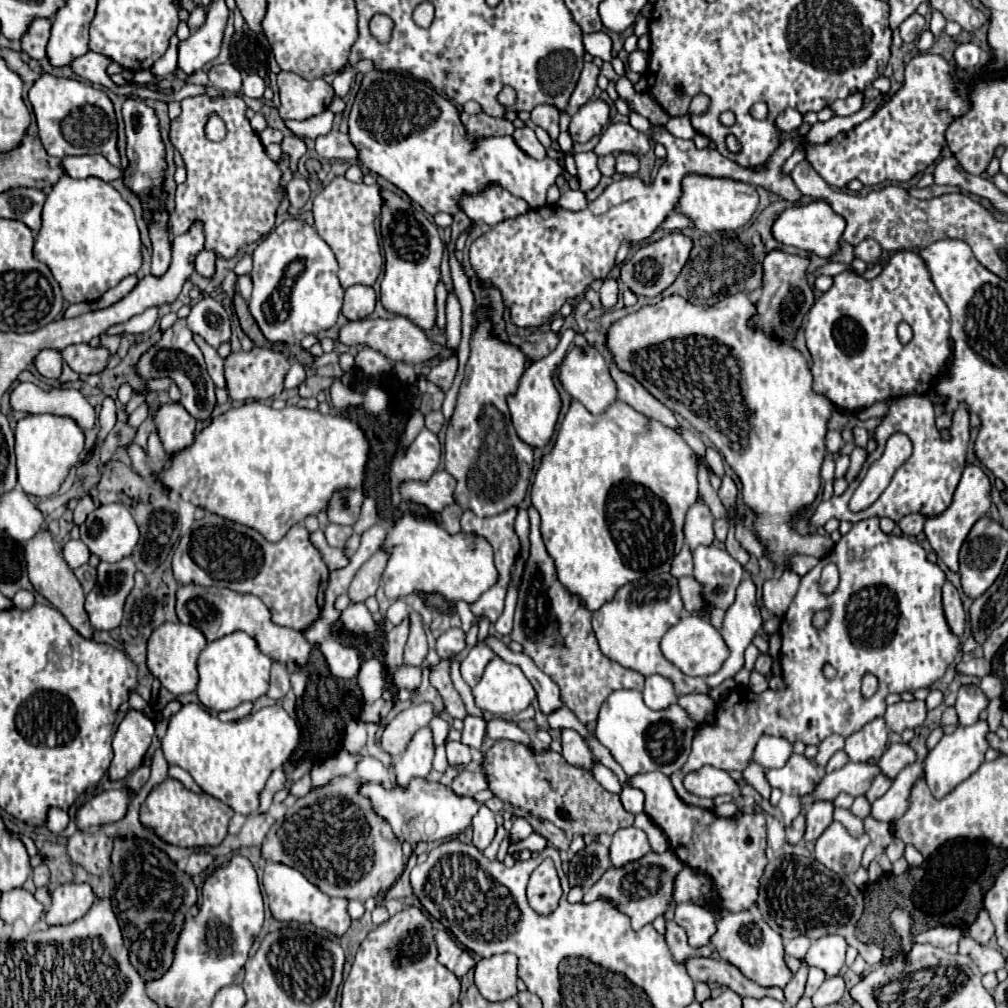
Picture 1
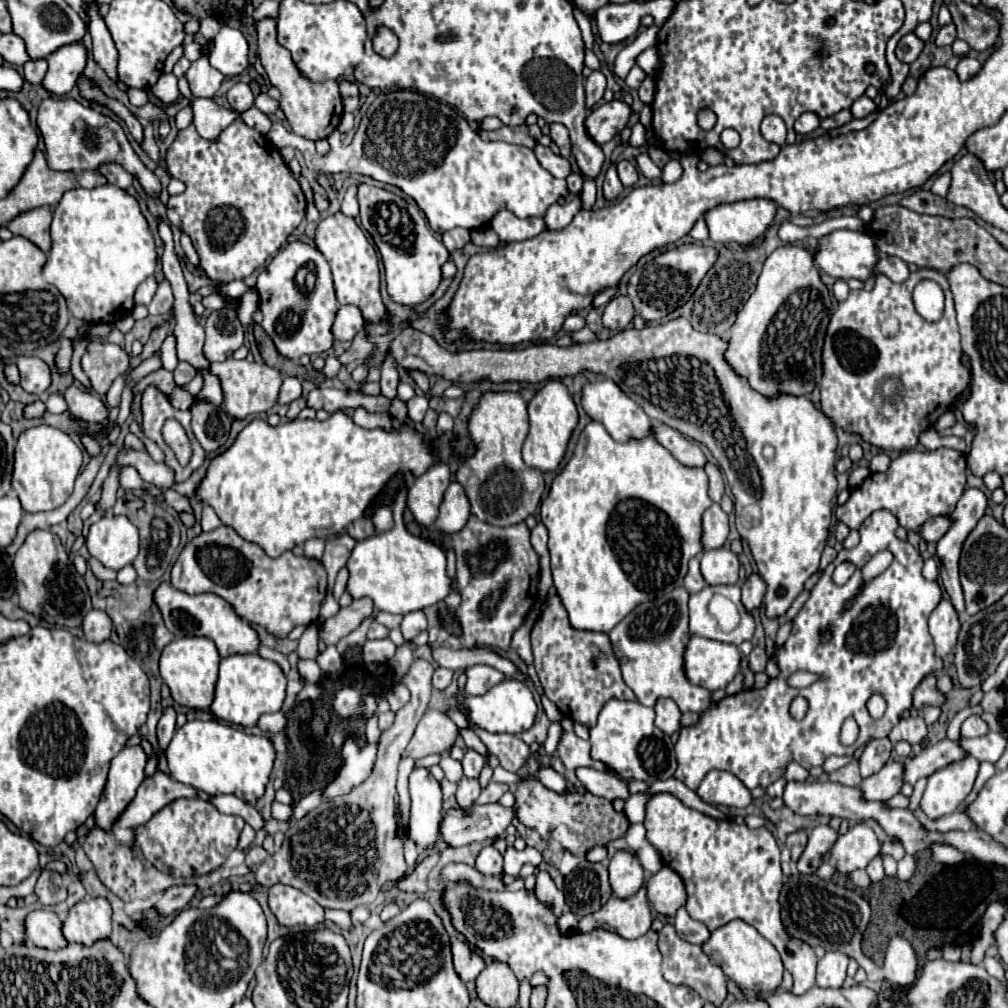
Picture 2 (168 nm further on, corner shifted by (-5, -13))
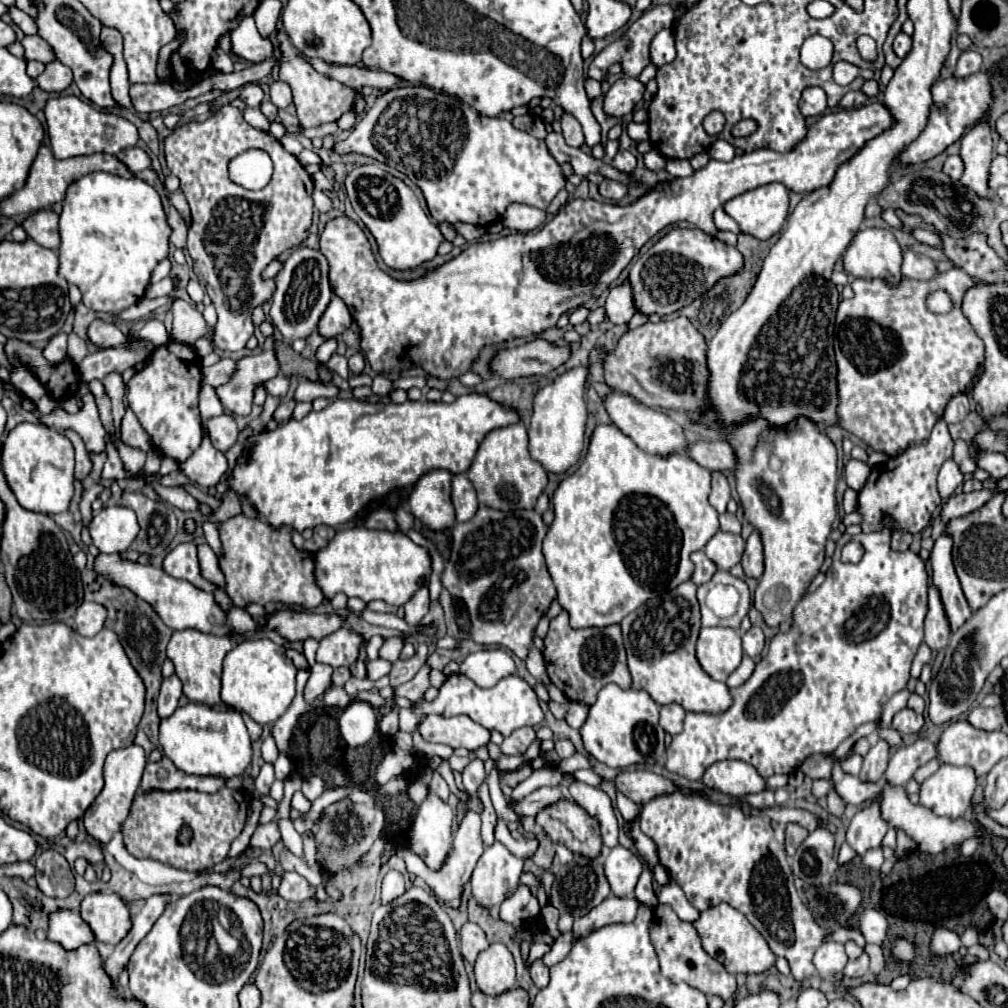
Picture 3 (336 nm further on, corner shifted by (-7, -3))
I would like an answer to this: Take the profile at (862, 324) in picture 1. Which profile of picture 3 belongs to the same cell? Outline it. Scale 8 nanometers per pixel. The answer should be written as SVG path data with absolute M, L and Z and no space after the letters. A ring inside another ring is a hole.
M951 268L951 270L947 270L947 272L939 272L939 276L935 276L935 280L909 280L909 278L903 278L899 284L887 284L885 280L875 280L875 278L873 278L873 280L869 280L869 278L857 278L857 280L853 280L851 288L853 288L855 296L849 298L849 300L843 300L843 302L839 304L837 318L835 318L835 360L837 360L837 392L839 392L837 416L839 416L839 426L841 426L841 428L849 430L849 432L855 434L857 438L861 438L863 442L867 442L869 446L873 446L873 450L885 452L885 454L889 454L889 456L897 456L897 454L905 452L909 444L915 444L915 442L921 442L921 440L927 440L927 438L929 438L929 432L931 432L933 424L941 418L941 414L943 414L947 402L949 402L955 394L963 392L963 390L973 382L973 378L975 378L975 374L977 374L977 368L979 368L979 364L983 362L983 350L985 350L985 348L983 348L983 342L975 336L971 324L967 322L967 318L965 318L965 316L961 314L961 310L959 310L961 298L963 298L963 294L967 292L967 288L971 288L971 286L973 286L973 278L967 276L967 274L965 274L963 270L959 270L959 268ZM939 288L947 290L947 292L951 294L951 298L953 298L953 304L955 304L955 308L953 308L949 314L941 314L941 316L931 314L931 312L927 310L927 306L925 306L927 292L939 290Z

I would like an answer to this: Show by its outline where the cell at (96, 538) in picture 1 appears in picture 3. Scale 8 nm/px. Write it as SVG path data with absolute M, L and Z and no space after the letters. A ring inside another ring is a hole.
M105 506L89 524L93 544L107 554L125 552L139 534L137 516L125 506Z

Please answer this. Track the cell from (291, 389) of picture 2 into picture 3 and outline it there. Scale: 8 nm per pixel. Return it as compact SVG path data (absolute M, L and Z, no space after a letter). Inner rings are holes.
M277 374L273 380L269 380L269 382L265 384L265 390L267 390L271 396L283 398L283 396L287 394L289 386L291 386L291 378L287 378L287 376L283 376L283 374Z

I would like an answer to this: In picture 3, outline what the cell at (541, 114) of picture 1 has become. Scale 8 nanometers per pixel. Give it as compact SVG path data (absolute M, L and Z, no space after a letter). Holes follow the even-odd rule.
M563 114L561 116L561 128L563 128L563 138L569 146L581 146L583 144L583 132L579 122L571 116L571 114Z

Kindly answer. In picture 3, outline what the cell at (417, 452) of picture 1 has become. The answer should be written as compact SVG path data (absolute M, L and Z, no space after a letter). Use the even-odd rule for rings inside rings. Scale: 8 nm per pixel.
M429 470L411 488L411 512L431 530L445 530L455 520L455 510L449 498L451 476L449 470Z

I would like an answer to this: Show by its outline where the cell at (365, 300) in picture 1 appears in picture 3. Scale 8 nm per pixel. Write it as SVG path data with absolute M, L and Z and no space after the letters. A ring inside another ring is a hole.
M333 296L327 310L325 310L325 314L319 320L321 336L335 338L335 336L343 334L351 324L353 324L351 310L347 308L347 304L343 304L343 300L339 296Z

